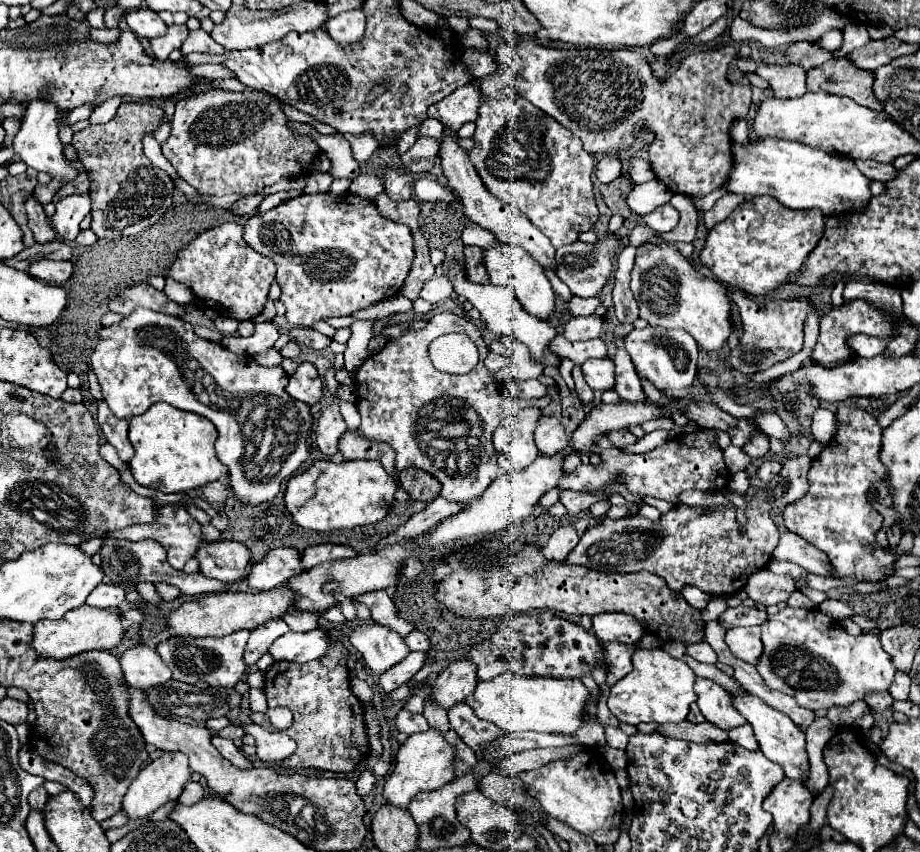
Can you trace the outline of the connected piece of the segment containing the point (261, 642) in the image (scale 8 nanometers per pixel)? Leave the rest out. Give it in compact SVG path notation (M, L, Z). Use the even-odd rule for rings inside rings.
M274 618L274 620L268 620L266 624L258 626L252 634L250 634L250 640L248 640L248 646L246 646L246 652L244 652L244 660L248 666L254 666L270 648L270 644L280 638L282 634L286 634L290 628L288 624L282 620L282 618Z

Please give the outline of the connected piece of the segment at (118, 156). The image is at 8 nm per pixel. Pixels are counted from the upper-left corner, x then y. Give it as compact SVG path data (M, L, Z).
M124 102L118 114L108 124L88 126L74 134L74 148L78 160L90 176L90 200L92 200L92 230L98 238L112 240L116 236L136 236L150 224L156 224L160 216L174 202L172 178L154 168L142 152L144 132L154 132L160 126L164 112L160 106L142 102Z

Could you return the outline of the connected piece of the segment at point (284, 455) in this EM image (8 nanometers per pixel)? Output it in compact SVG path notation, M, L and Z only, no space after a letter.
M136 308L122 322L104 326L100 330L100 340L92 354L90 366L98 378L106 404L118 418L130 420L132 416L140 416L156 402L166 402L178 410L210 418L218 428L218 458L230 468L230 484L236 498L242 502L260 504L272 500L280 492L282 482L294 476L310 454L306 444L312 428L310 406L294 400L286 392L288 374L282 368L260 366L250 356L236 356L220 342L198 338L192 330L192 324L184 322L182 318L154 312L150 308Z

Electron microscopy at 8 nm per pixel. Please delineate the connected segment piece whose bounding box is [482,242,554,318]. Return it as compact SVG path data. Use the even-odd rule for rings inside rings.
M496 242L494 246L484 250L482 264L490 276L490 284L502 284L510 290L516 292L522 308L528 314L534 314L538 318L552 318L554 314L554 290L544 276L542 266L518 244L506 244L506 242Z

